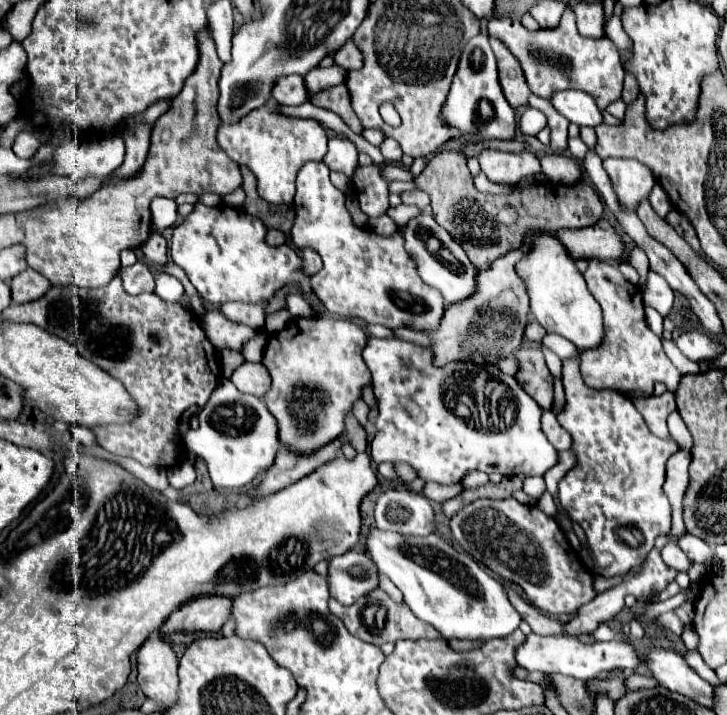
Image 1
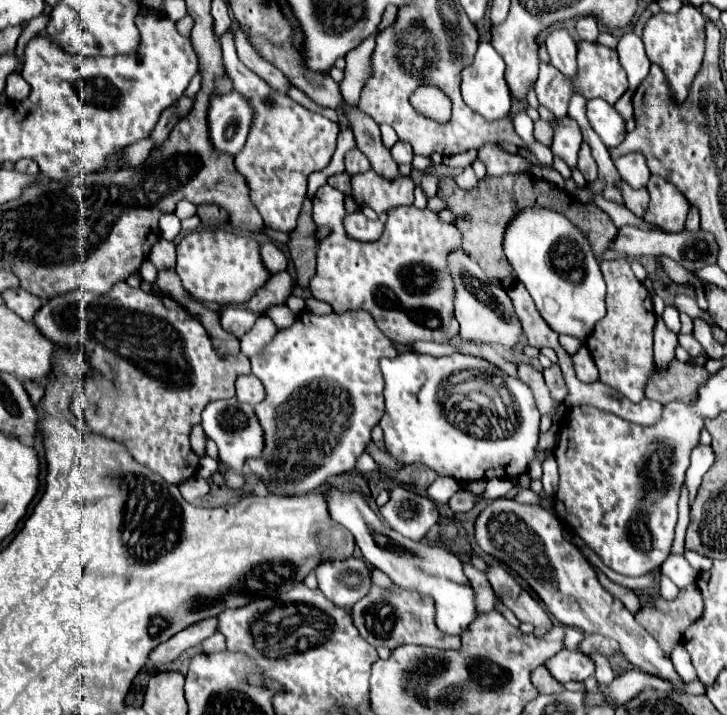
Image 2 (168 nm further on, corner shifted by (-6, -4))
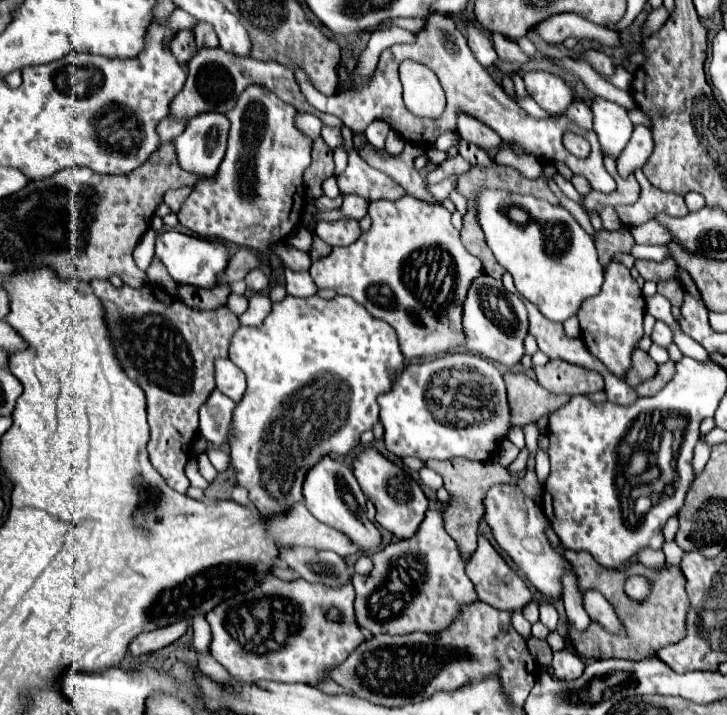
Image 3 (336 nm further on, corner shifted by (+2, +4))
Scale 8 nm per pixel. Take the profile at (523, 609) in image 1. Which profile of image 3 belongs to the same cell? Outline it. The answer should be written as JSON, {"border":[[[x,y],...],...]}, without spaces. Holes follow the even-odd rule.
{"border":[[[478,537],[478,547],[466,565],[466,573],[476,587],[478,599],[496,609],[502,607],[502,611],[522,611],[532,601],[532,593],[528,585],[506,565],[506,561],[498,555],[498,551],[484,537]]]}

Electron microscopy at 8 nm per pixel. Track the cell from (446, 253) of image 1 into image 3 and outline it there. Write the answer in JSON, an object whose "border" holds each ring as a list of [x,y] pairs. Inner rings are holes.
{"border":[[[480,275],[472,281],[472,287],[468,289],[468,295],[464,299],[462,327],[464,327],[464,337],[466,337],[466,349],[470,353],[478,353],[506,367],[514,367],[524,355],[522,341],[528,333],[526,307],[516,295],[504,289],[500,279]]]}

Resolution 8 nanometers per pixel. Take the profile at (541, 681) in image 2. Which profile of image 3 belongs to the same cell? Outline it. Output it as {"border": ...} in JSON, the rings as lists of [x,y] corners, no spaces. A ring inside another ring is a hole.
{"border":[[[528,637],[528,649],[532,653],[532,657],[538,661],[540,669],[546,671],[546,667],[552,661],[552,649],[546,643],[546,639],[536,639],[536,637]]]}

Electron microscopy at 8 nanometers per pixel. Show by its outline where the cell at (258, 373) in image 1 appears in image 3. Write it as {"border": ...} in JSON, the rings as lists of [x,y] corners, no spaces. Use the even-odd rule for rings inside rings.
{"border":[[[230,359],[216,361],[216,389],[228,395],[232,401],[240,401],[246,391],[246,375]]]}

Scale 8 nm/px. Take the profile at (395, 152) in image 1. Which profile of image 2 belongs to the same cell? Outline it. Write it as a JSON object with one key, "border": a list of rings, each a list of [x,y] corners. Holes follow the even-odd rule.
{"border":[[[398,141],[390,151],[392,151],[392,157],[394,157],[396,163],[412,163],[414,153],[412,153],[412,147],[408,143]]]}

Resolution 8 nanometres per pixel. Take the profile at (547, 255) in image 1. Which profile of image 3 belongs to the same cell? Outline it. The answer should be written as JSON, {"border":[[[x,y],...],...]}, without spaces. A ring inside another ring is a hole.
{"border":[[[482,191],[478,219],[488,247],[514,277],[518,293],[532,301],[550,321],[562,323],[578,315],[584,299],[600,291],[602,265],[598,263],[594,241],[564,207],[530,195]]]}

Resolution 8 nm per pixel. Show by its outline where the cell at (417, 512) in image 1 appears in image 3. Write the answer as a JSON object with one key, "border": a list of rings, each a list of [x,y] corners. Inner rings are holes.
{"border":[[[368,449],[354,457],[354,475],[360,483],[360,487],[366,491],[366,495],[376,505],[376,521],[384,529],[388,529],[398,539],[406,539],[416,533],[418,525],[424,519],[424,513],[428,509],[428,499],[420,485],[398,465],[390,463],[386,457],[382,457],[378,451]]]}

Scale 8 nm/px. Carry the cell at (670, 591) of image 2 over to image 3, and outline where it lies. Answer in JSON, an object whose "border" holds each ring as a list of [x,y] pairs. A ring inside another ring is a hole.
{"border":[[[642,549],[642,551],[638,553],[638,561],[644,563],[646,567],[650,567],[650,569],[660,571],[660,567],[664,567],[664,553],[662,553],[662,549],[658,549],[658,551]]]}

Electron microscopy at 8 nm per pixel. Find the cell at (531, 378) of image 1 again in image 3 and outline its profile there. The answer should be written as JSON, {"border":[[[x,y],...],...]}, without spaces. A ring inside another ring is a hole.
{"border":[[[560,359],[548,361],[544,367],[534,367],[534,373],[538,383],[556,395],[560,393],[580,395],[580,393],[594,393],[604,389],[604,381],[600,375],[584,367],[564,363]]]}

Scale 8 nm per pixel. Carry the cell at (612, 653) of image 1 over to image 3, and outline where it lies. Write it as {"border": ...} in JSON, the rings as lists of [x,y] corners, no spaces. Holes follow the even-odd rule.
{"border":[[[556,651],[552,669],[558,679],[564,679],[564,681],[576,679],[576,677],[580,677],[580,657],[570,651]]]}

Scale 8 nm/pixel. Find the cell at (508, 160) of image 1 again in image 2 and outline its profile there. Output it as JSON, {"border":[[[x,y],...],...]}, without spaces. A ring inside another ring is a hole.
{"border":[[[484,143],[478,149],[478,159],[486,165],[488,175],[492,175],[492,177],[500,177],[506,173],[526,173],[526,169],[530,165],[528,159],[524,159],[520,155],[512,155],[496,143]]]}

